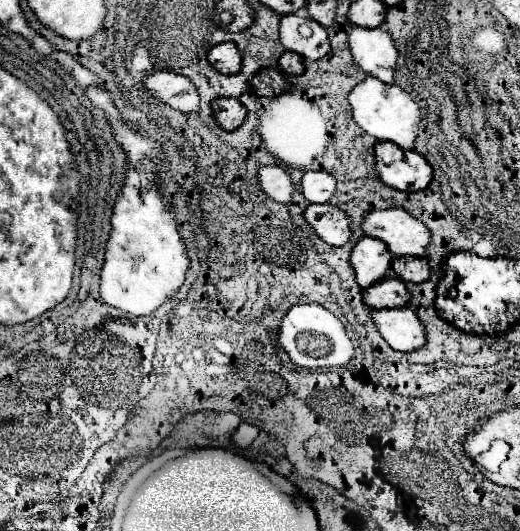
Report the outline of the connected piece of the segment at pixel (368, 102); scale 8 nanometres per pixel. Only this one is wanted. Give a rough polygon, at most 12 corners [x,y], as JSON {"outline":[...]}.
{"outline":[[373,76],[351,90],[359,128],[405,150],[423,110]]}

